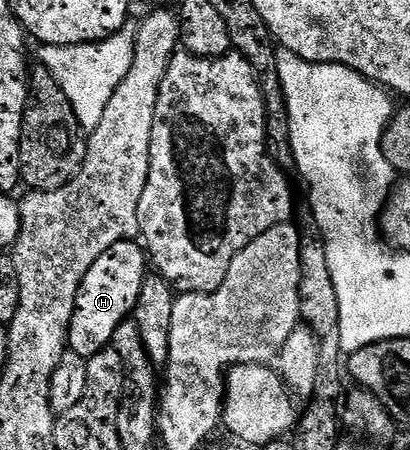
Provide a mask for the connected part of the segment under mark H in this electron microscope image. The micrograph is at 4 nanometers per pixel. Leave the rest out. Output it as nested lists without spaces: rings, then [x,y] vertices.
[[[134,240],[112,244],[112,248],[108,248],[108,252],[104,252],[104,256],[100,256],[100,260],[96,260],[96,264],[92,264],[92,268],[88,268],[78,289],[76,308],[72,312],[68,339],[69,353],[87,359],[96,356],[96,352],[107,349],[113,343],[116,328],[120,328],[120,324],[133,315],[140,296],[140,288],[147,273],[148,255],[145,249]]]

